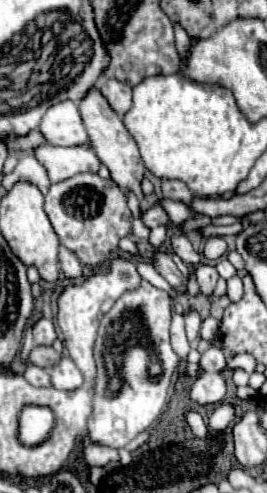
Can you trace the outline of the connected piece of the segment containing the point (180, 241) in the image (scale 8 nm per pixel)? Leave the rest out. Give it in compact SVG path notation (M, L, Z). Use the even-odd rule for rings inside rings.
M177 232L177 234L173 236L171 244L173 244L175 254L177 254L185 264L193 264L193 266L201 264L203 256L201 256L199 252L195 252L195 250L193 250L193 246L191 246L191 242L189 242L189 238L187 238L185 234L179 234L179 232Z

